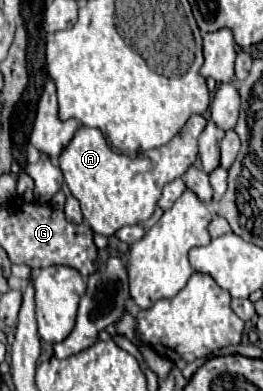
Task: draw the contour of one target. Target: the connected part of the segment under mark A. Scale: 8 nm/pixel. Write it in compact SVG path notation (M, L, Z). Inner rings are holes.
M193 115L185 127L159 149L151 149L137 157L127 157L115 153L105 141L99 129L79 127L71 143L63 149L59 157L59 167L63 171L65 183L75 199L81 203L81 211L91 229L103 237L113 237L117 229L125 225L137 225L147 221L161 197L163 185L183 177L187 167L197 159L197 139L203 133L207 119L203 115ZM133 161L139 161L133 165Z

